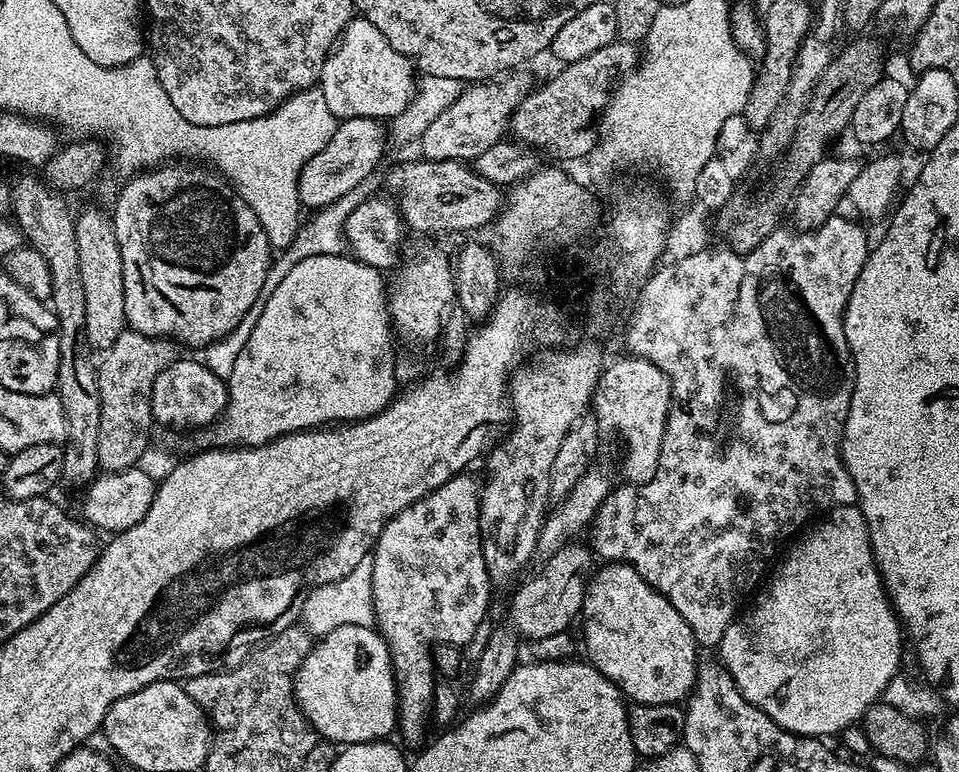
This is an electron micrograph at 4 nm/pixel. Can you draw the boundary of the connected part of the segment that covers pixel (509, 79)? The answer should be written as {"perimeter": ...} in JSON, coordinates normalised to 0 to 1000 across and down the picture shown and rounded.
{"perimeter":[[[530,96],[512,106],[496,106],[465,139],[436,180],[437,201],[443,207],[479,207],[493,210],[511,189],[523,181],[542,135],[551,126],[553,108],[542,96]]]}

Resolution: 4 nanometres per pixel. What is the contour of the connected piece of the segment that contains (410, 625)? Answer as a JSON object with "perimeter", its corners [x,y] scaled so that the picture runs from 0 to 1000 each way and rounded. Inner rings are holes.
{"perimeter":[[[485,609],[478,617],[470,617],[470,619],[465,623],[461,630],[457,630],[457,635],[453,635],[447,642],[441,642],[436,650],[432,650],[423,661],[416,663],[410,674],[406,674],[404,681],[398,687],[398,692],[392,698],[392,707],[388,711],[386,719],[388,723],[388,732],[390,733],[390,790],[392,791],[392,807],[391,812],[394,815],[397,824],[399,824],[403,833],[405,833],[405,845],[409,850],[409,868],[413,873],[413,909],[415,913],[415,921],[413,925],[413,935],[415,939],[416,952],[421,952],[421,959],[425,964],[434,964],[442,953],[442,947],[446,943],[446,933],[448,938],[448,929],[450,927],[450,904],[453,900],[453,880],[450,881],[450,870],[453,872],[452,861],[452,841],[450,838],[458,834],[474,834],[477,837],[487,835],[488,830],[492,828],[494,820],[496,820],[503,810],[506,807],[505,797],[509,793],[509,776],[513,772],[513,766],[515,766],[515,758],[509,749],[509,740],[507,738],[507,728],[505,727],[505,719],[503,718],[503,697],[501,696],[501,642],[503,639],[503,627],[498,620],[495,622],[492,618],[493,613],[491,610]]]}

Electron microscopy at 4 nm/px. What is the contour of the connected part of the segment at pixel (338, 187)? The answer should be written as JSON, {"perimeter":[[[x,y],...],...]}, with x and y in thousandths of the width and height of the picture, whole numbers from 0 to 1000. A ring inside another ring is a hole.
{"perimeter":[[[390,150],[365,153],[351,159],[348,179],[344,179],[344,184],[340,184],[340,189],[332,194],[332,199],[327,199],[323,210],[319,210],[313,227],[311,251],[318,271],[338,269],[389,227],[387,223],[395,215],[396,206],[400,202],[403,166],[396,161],[399,159]]]}

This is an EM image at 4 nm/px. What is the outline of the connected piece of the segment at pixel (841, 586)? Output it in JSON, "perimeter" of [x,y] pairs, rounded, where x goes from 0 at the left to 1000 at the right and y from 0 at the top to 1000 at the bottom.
{"perimeter":[[[896,652],[873,653],[862,665],[862,668],[863,674],[857,675],[852,684],[844,683],[837,690],[839,694],[819,718],[813,737],[809,742],[808,740],[804,742],[805,753],[801,758],[798,755],[791,763],[792,773],[785,780],[784,788],[777,786],[774,795],[769,797],[763,810],[757,816],[757,821],[753,821],[753,832],[749,837],[750,859],[754,860],[755,867],[763,874],[765,883],[772,891],[772,898],[780,909],[787,917],[795,918],[803,931],[811,935],[811,940],[833,953],[848,956],[864,956],[863,953],[870,952],[871,948],[872,952],[879,949],[881,943],[889,942],[894,935],[900,934],[906,915],[914,911],[921,903],[926,887],[935,880],[934,869],[938,865],[938,824],[941,829],[938,801],[930,786],[926,766],[922,763],[922,751],[913,736],[907,692]]]}

